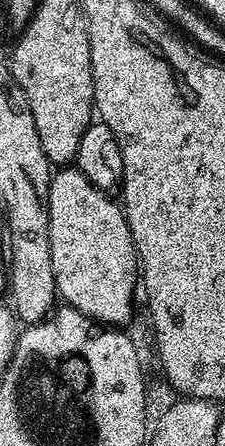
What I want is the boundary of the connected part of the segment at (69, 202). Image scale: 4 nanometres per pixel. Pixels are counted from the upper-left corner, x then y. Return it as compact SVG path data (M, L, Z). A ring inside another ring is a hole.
M61 168L49 180L49 235L51 236L51 268L55 272L57 293L95 322L114 328L124 327L133 314L133 293L139 290L139 259L129 221L120 205L100 190L79 169Z

